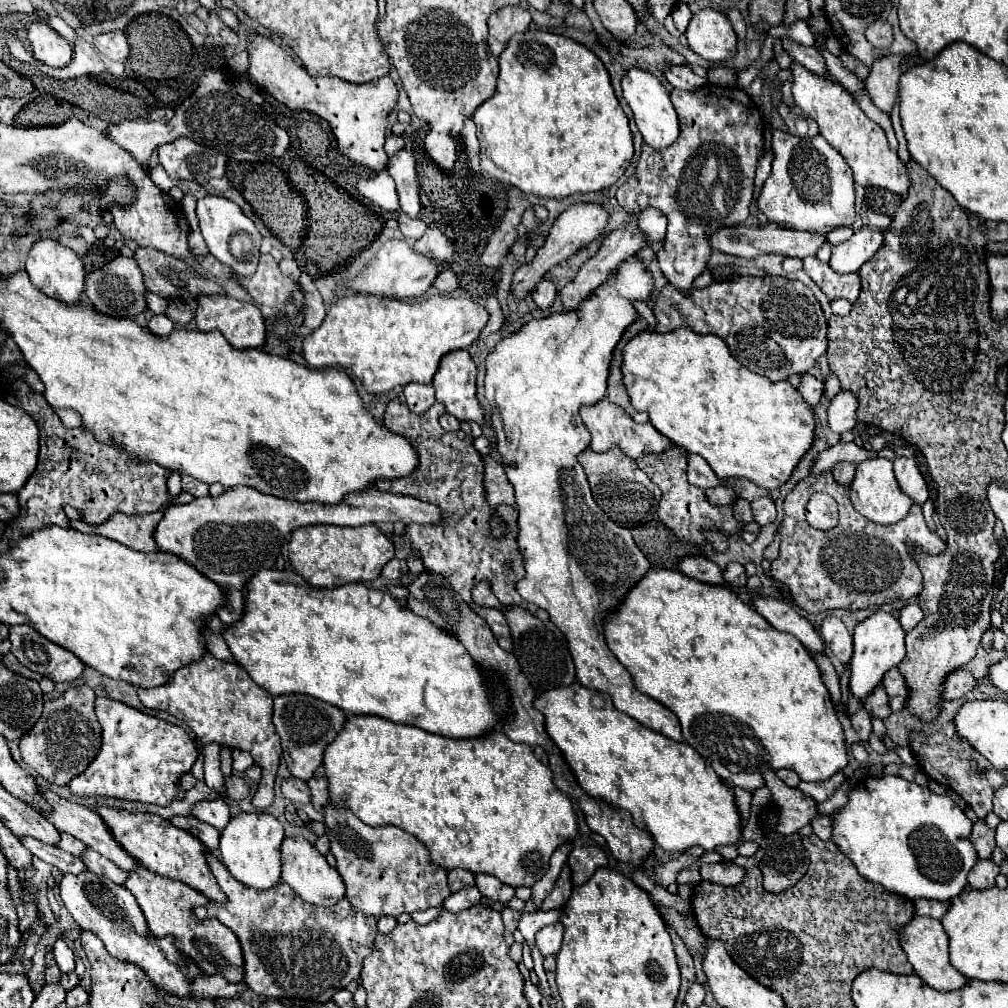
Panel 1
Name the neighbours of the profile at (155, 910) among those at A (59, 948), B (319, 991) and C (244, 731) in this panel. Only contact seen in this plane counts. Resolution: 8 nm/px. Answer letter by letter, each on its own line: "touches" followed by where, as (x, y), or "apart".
A: apart
B: touches (225, 926)
C: apart

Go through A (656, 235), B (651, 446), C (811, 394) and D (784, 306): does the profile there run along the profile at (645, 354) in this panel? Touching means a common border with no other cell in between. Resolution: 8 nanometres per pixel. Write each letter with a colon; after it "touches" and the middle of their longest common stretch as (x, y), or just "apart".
A: apart
B: touches (660, 432)
C: touches (803, 399)
D: touches (727, 348)

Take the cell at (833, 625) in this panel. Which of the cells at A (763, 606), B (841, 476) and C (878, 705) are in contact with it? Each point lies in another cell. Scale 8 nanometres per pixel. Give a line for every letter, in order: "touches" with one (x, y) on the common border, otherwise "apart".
A: touches (821, 637)
B: apart
C: apart

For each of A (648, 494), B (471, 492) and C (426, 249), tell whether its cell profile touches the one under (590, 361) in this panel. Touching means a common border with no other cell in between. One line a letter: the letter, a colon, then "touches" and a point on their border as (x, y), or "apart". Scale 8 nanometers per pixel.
A: touches (592, 494)
B: touches (524, 569)
C: apart

